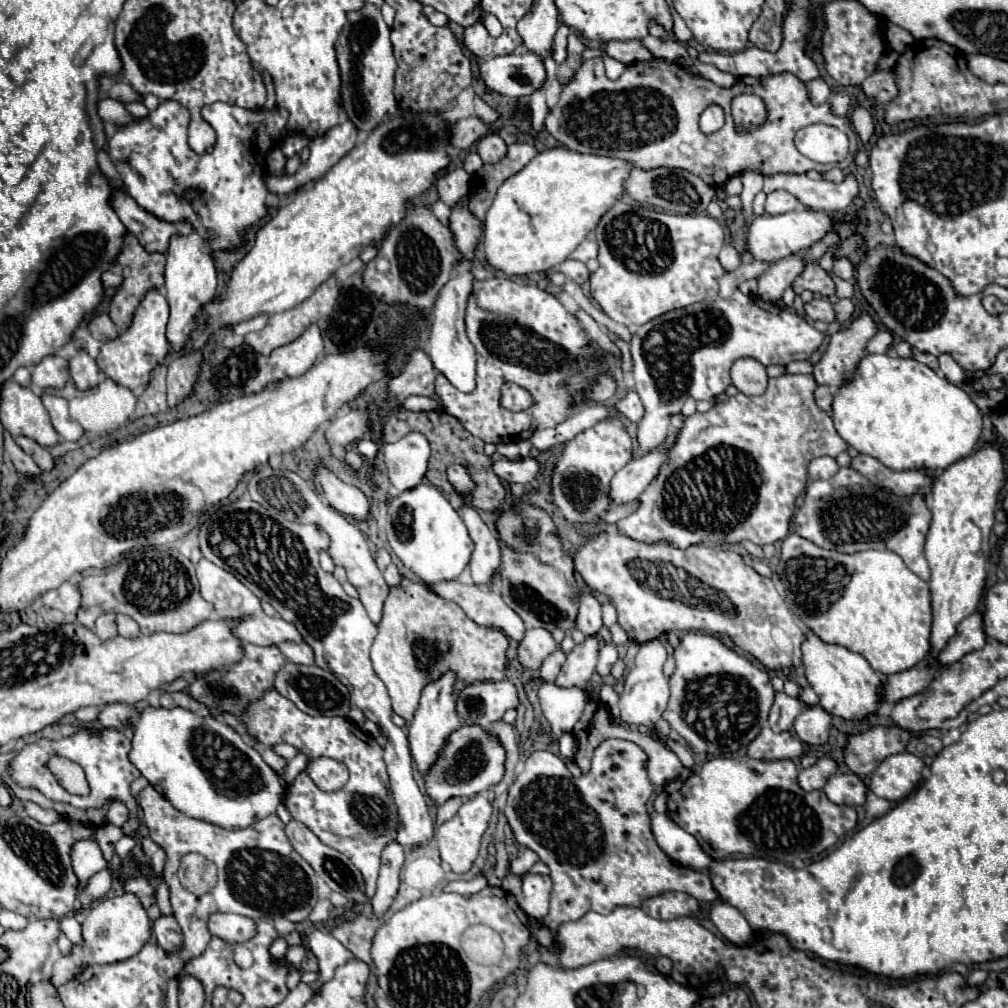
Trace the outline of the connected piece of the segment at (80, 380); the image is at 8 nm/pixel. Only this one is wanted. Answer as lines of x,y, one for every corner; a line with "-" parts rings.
78,350
78,354
70,360
70,374
78,390
94,388
106,380
102,370
98,370
94,358
90,358
84,350

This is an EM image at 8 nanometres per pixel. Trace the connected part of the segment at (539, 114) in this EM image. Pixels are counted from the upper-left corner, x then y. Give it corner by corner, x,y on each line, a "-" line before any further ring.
546,86
530,96
532,126
534,126
534,130
542,130
542,126
544,126
544,118
546,118
546,112
548,112
548,110
546,110
546,102
544,102
544,92
546,92

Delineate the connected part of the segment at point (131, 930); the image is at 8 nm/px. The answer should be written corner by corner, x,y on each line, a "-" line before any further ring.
126,892
122,896
104,898
96,902
82,920
82,936
84,936
82,944
76,944
70,956
58,958
52,964
52,974
50,974
52,986
60,988
62,984
66,984
70,978
74,978
78,972
82,972
90,964
112,964
112,962
132,958
150,940
150,934
152,934
150,918
146,910
142,908
136,894

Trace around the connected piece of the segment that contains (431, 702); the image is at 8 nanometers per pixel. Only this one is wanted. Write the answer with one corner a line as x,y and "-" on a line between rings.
446,672
438,680
432,680
424,686
422,696
420,696
420,706
414,714
414,720
410,722
408,730
408,742
410,742
410,752
412,758
418,764
420,774
426,774
426,770
434,764
434,758
438,758
438,750
446,744
446,738
450,732
454,732
460,726
460,716
456,712
456,674

